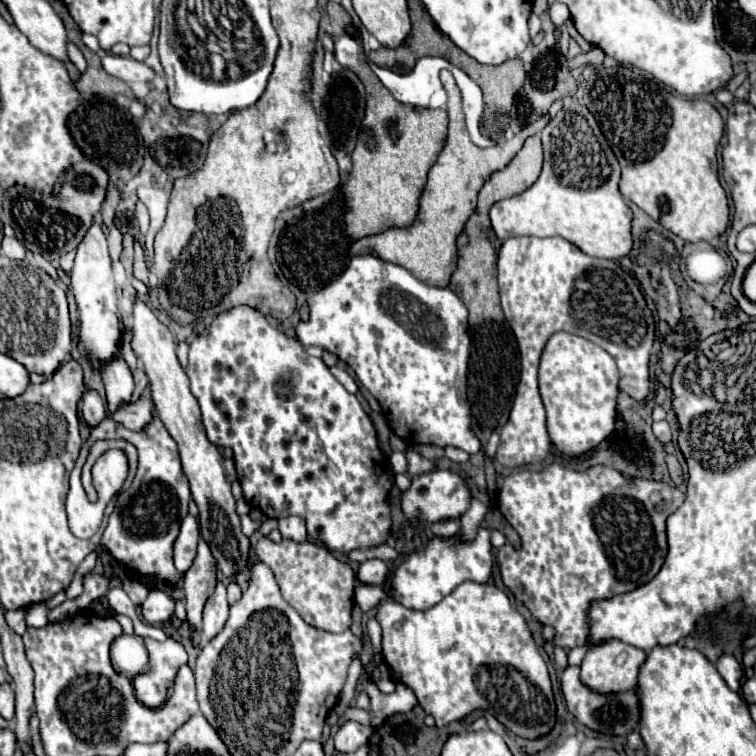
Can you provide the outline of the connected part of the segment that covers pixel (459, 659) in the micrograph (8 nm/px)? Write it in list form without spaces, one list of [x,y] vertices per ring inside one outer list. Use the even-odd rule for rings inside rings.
[[[465,581],[441,603],[425,611],[413,611],[393,599],[385,599],[381,601],[377,619],[383,627],[383,657],[393,679],[415,691],[419,705],[425,713],[435,717],[437,727],[459,721],[475,709],[491,711],[497,721],[523,739],[539,739],[555,727],[557,709],[547,665],[537,651],[527,621],[499,587],[491,583]]]

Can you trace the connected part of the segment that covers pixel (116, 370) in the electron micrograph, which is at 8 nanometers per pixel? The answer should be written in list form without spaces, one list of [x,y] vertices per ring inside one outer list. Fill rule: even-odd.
[[[111,359],[109,363],[105,363],[105,367],[101,367],[101,379],[107,389],[107,403],[111,413],[115,413],[121,405],[131,401],[135,383],[123,359]]]

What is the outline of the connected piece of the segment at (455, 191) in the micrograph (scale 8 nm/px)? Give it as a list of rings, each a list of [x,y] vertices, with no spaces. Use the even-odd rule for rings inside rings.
[[[441,71],[441,83],[449,93],[449,103],[447,103],[449,135],[447,135],[447,145],[443,147],[437,163],[429,171],[427,187],[421,195],[421,203],[419,203],[419,215],[417,215],[419,219],[407,229],[389,229],[389,231],[383,231],[379,235],[365,237],[365,239],[353,243],[353,247],[351,247],[353,255],[373,255],[375,253],[381,261],[401,265],[413,277],[417,277],[419,281],[425,281],[427,285],[433,285],[433,287],[447,287],[449,285],[449,279],[457,267],[457,245],[455,245],[457,237],[463,231],[471,213],[475,211],[477,195],[479,195],[481,187],[485,185],[485,181],[495,171],[501,171],[503,167],[507,167],[511,163],[511,159],[519,153],[523,141],[527,137],[539,133],[563,107],[561,101],[553,103],[549,113],[545,113],[541,119],[537,119],[533,125],[529,125],[521,137],[517,137],[519,139],[517,143],[507,141],[507,143],[511,143],[511,149],[509,149],[509,145],[507,147],[497,145],[493,149],[481,149],[475,143],[471,143],[469,133],[465,129],[461,91],[459,91],[453,75],[449,71]]]

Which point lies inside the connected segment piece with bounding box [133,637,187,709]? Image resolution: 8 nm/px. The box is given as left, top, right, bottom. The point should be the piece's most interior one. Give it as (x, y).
(165, 657)

